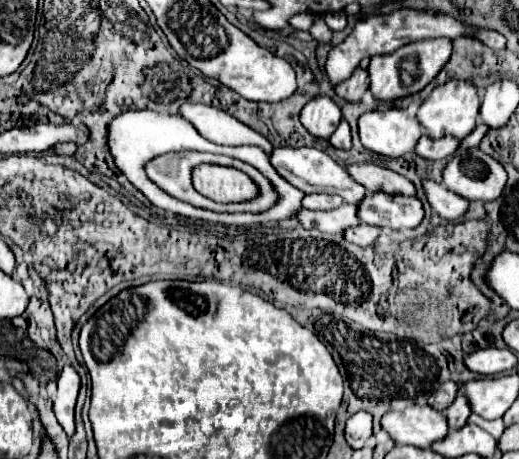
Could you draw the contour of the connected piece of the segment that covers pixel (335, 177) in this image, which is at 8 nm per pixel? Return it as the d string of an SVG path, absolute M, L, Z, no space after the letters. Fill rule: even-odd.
M275 148L271 154L271 164L277 168L277 172L281 172L281 176L285 176L285 180L289 180L289 184L303 190L305 194L331 192L339 194L345 202L359 204L367 192L359 182L349 176L343 166L339 166L327 152L317 148Z

